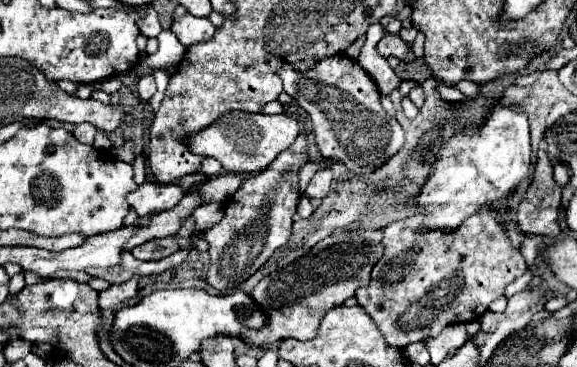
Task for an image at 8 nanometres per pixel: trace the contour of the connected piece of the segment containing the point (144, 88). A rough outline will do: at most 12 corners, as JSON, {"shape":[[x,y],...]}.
{"shape":[[150,74],[140,78],[138,94],[150,100],[156,92],[154,78]]}

